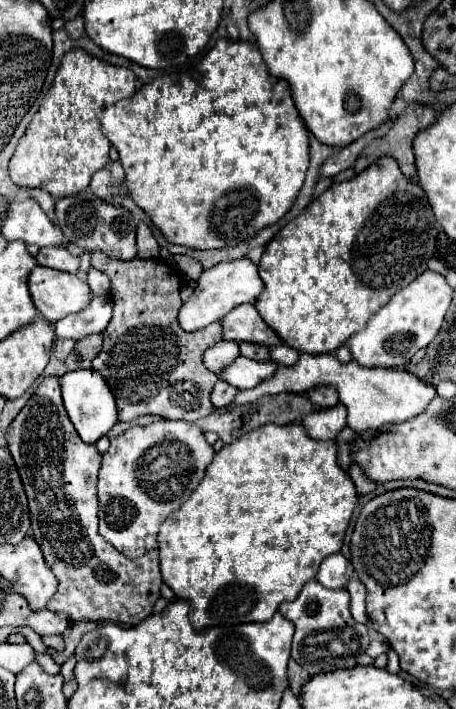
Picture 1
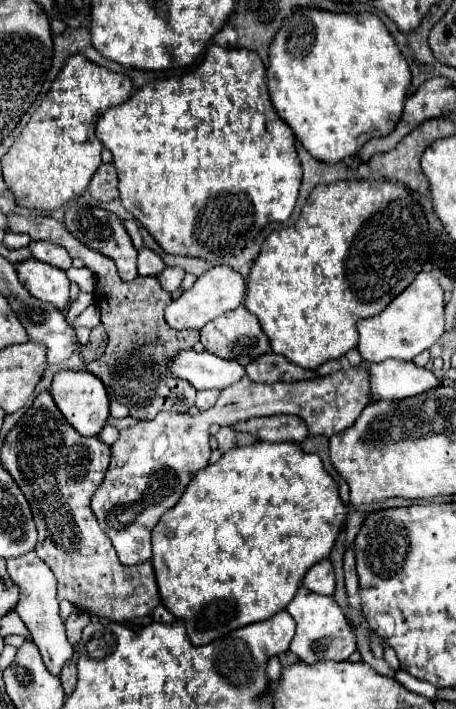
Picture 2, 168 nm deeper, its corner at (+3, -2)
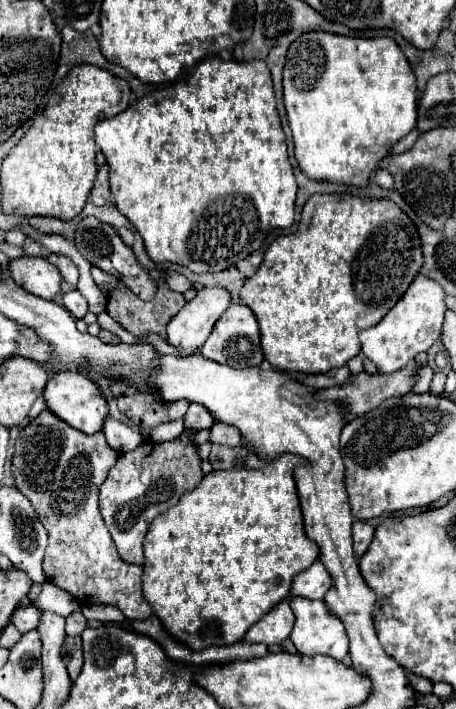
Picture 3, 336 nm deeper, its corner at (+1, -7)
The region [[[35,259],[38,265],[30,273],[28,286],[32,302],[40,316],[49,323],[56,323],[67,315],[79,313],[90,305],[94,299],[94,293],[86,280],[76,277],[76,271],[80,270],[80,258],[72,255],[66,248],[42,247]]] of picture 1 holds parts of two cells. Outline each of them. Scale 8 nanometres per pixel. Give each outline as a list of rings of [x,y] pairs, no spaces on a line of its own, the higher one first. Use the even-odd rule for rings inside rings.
[[[42,247],[35,257],[41,267],[49,267],[57,271],[76,274],[80,270],[80,258],[72,255],[66,248]]]
[[[34,267],[28,279],[29,293],[40,316],[56,323],[86,309],[94,299],[86,280],[49,267]]]

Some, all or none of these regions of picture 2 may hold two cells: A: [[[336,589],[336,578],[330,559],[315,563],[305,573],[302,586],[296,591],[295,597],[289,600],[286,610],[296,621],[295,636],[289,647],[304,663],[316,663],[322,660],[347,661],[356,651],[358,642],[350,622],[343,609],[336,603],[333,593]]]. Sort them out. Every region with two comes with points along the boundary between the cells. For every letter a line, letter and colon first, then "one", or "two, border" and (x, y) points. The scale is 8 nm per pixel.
A: two, border (302, 586), (304, 585), (320, 594), (331, 596)

